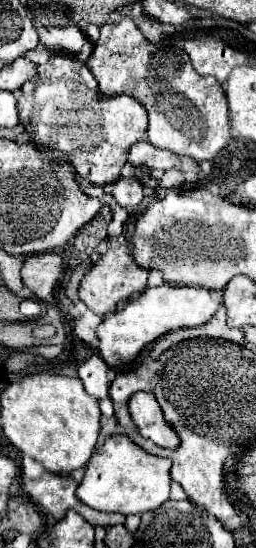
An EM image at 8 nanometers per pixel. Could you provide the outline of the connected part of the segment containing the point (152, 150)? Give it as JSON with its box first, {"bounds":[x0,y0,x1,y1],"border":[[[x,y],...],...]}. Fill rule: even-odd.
{"bounds":[129,141,197,173],"border":[[[139,141],[129,151],[129,163],[139,167],[145,165],[153,173],[163,173],[165,169],[185,169],[185,171],[197,171],[197,163],[191,157],[179,157],[171,151],[157,149],[149,141]]]}

